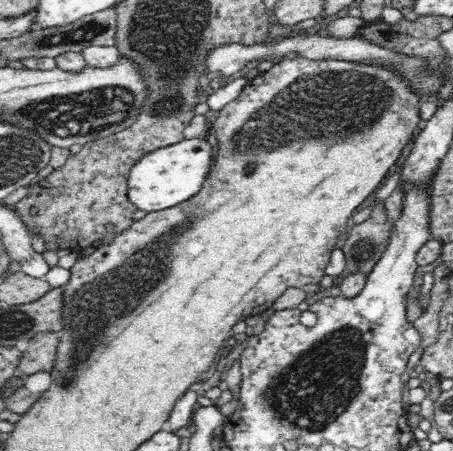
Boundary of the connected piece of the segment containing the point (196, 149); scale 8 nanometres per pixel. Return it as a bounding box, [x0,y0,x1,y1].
[127,135,212,213]

